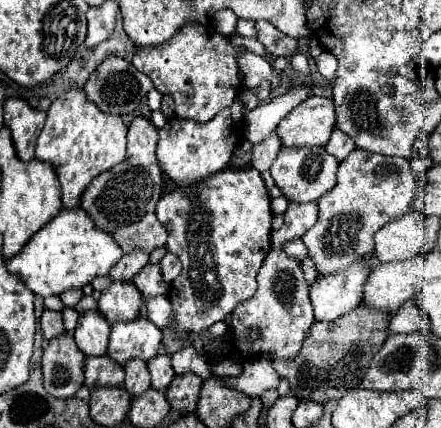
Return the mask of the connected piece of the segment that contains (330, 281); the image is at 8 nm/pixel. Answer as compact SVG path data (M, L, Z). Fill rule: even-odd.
M372 260L354 262L348 270L332 276L320 276L310 288L314 318L332 322L360 306L364 284L370 274Z

